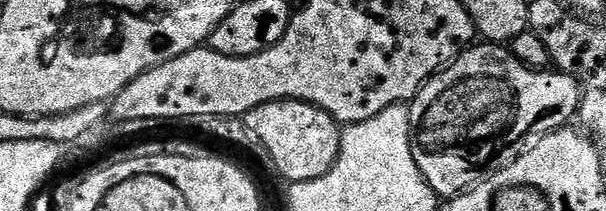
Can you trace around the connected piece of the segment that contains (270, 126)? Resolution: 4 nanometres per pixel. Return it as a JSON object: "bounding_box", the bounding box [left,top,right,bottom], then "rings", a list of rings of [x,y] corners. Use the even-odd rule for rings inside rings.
{"bounding_box":[243,99,341,184],"rings":[[[279,99],[266,105],[258,105],[258,109],[243,116],[246,126],[258,137],[260,147],[268,150],[276,171],[289,184],[314,181],[336,164],[340,156],[341,124],[337,123],[330,113],[297,99]]]}

